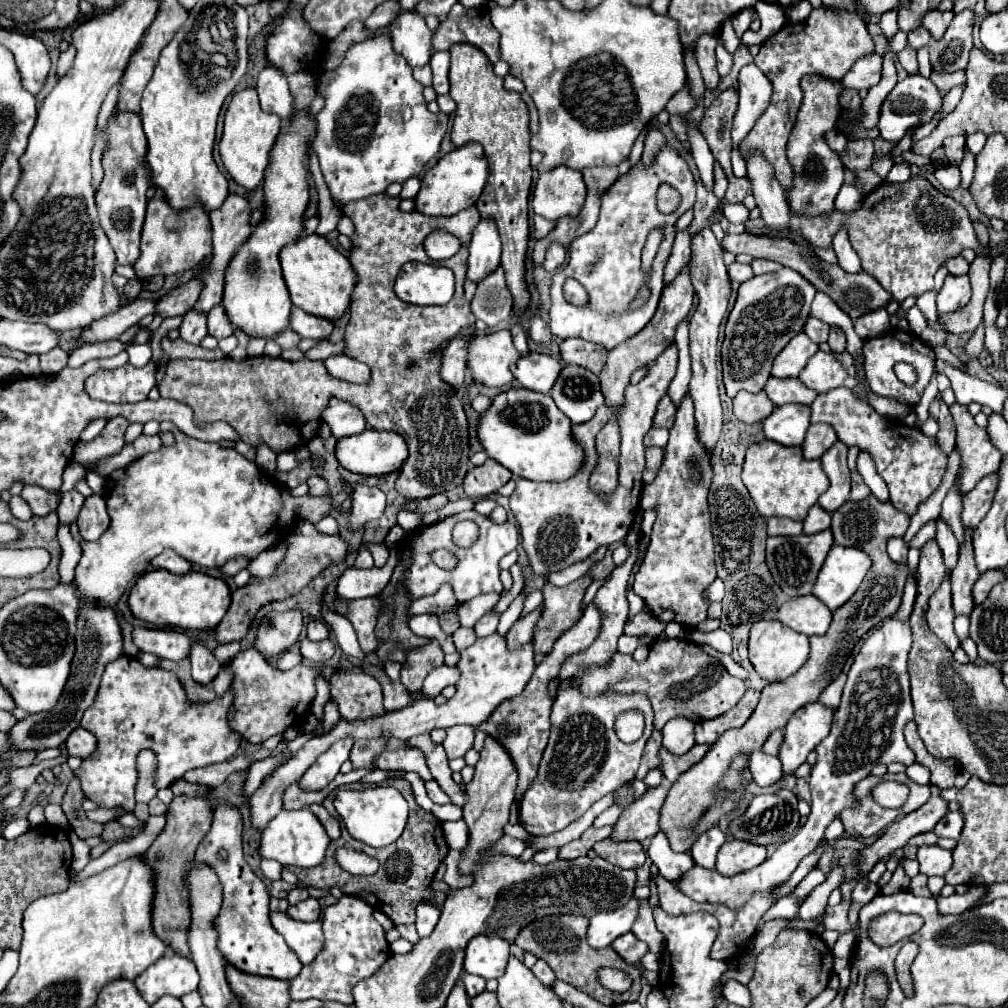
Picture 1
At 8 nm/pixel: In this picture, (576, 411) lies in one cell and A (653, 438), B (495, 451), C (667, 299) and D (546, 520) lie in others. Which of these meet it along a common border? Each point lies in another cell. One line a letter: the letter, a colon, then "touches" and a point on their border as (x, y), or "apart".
A: apart
B: touches (559, 409)
C: touches (601, 389)
D: touches (591, 417)

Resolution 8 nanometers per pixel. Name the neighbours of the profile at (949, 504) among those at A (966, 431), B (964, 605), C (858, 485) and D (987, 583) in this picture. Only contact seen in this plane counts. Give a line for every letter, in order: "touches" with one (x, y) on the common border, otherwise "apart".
A: touches (957, 489)
B: touches (964, 537)
C: apart
D: apart

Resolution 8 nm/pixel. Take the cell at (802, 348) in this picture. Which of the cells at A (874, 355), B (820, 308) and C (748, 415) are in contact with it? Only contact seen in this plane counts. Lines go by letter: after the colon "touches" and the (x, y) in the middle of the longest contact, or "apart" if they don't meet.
A: apart
B: apart
C: apart

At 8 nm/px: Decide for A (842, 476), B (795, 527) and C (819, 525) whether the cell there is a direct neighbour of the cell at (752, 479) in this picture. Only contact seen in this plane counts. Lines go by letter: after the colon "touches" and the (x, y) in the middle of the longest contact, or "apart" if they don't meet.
A: touches (827, 478)
B: touches (786, 517)
C: touches (807, 512)

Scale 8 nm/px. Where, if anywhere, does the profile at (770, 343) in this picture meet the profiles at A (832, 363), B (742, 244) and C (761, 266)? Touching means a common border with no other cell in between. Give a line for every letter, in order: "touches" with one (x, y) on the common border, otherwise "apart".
A: apart
B: touches (802, 275)
C: touches (768, 272)

